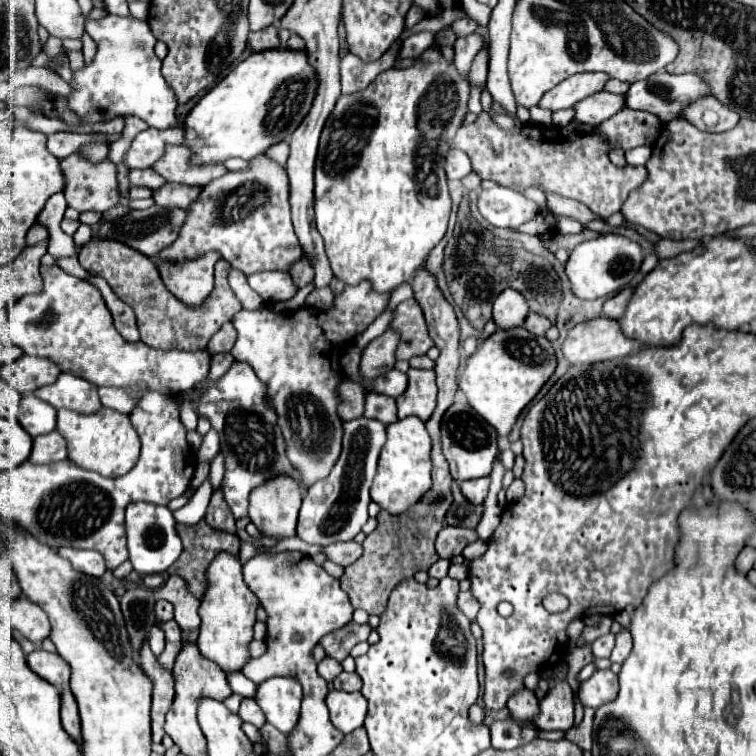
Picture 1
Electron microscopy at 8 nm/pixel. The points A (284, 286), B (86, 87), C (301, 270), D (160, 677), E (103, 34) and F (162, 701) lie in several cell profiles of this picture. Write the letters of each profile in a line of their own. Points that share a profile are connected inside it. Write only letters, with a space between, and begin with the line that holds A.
A
B E
C
D F

